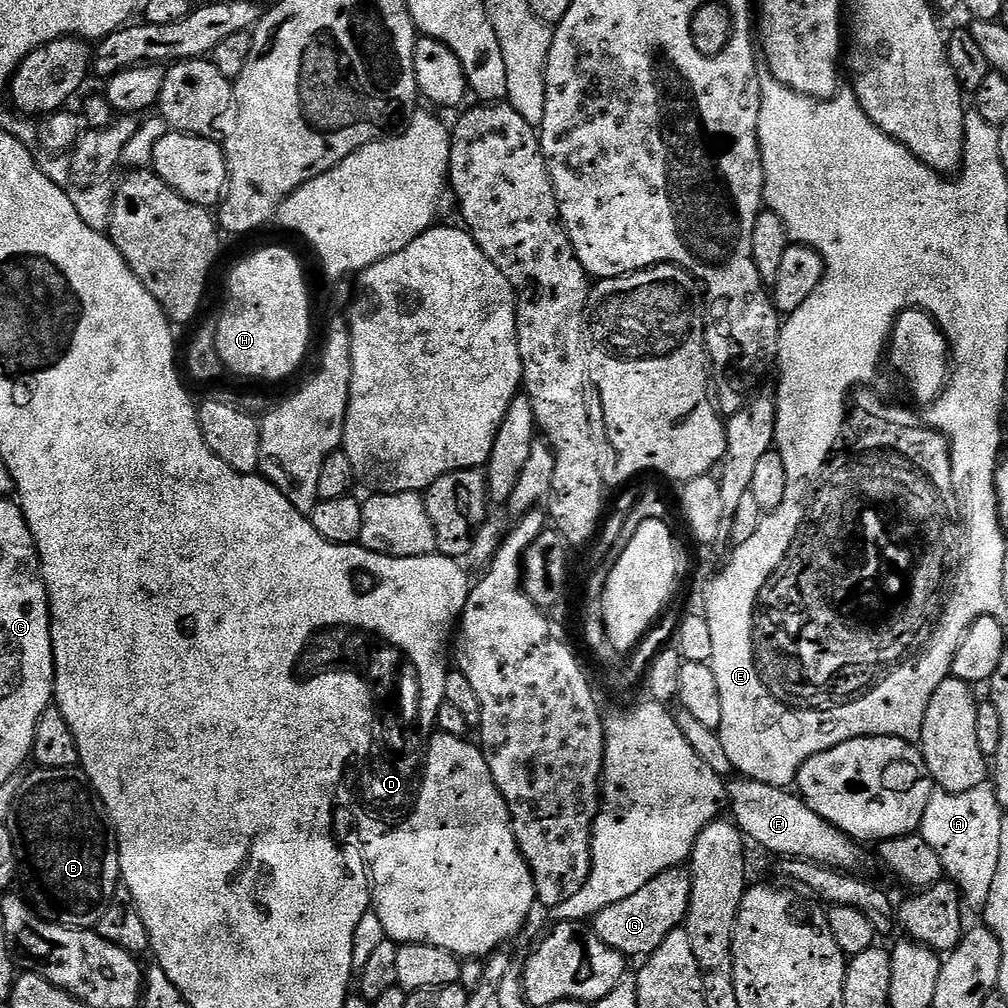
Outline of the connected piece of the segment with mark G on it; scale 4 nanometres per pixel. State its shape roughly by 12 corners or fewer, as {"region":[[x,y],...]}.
{"region":[[683,867],[606,906],[594,931],[647,958],[688,915]]}

